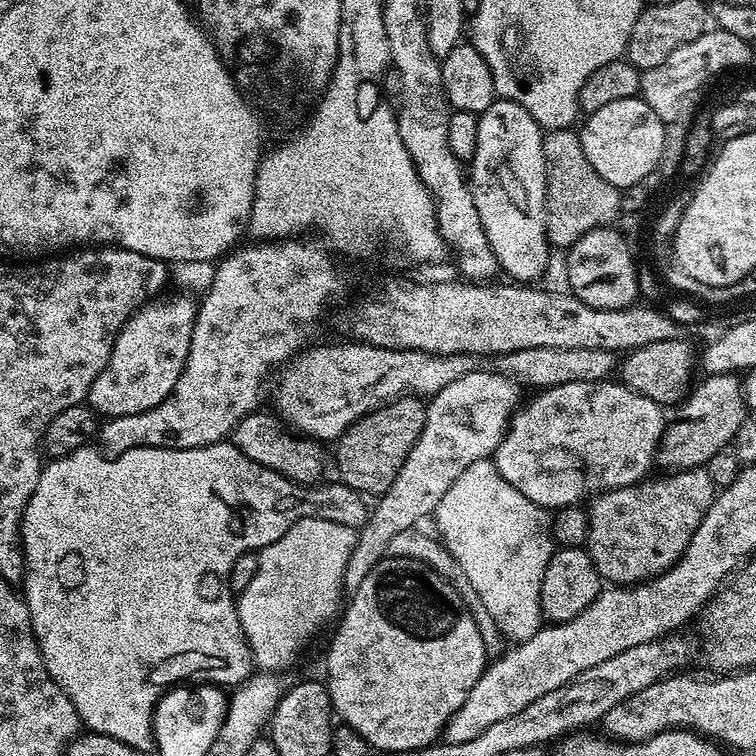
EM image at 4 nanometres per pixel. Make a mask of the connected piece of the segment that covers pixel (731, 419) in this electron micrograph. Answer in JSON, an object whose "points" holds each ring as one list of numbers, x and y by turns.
{"points":[[722,373,721,376,707,375,700,385,697,383,685,395,682,403,675,409,676,417,664,429,660,446,654,461,657,469,669,473,683,472,689,468,703,468,718,450,729,447,736,439,738,428,746,417,744,389,739,375]]}

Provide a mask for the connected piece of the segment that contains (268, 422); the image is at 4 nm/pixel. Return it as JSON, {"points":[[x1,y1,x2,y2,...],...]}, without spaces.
{"points":[[257,410,242,417,230,437,231,443,242,450,246,458,263,468,269,468,301,486,315,485,323,477,320,476,324,472,324,452,320,449,323,447,317,441,293,430,279,415,264,411]]}

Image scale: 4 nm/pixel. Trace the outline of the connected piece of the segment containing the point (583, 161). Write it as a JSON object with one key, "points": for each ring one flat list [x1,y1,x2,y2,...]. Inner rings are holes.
{"points":[[553,128,544,132,542,142,542,158,546,162,546,182,544,183,544,225,548,235,548,243,553,249,567,250,572,247,582,234,595,228,606,228,615,225,616,215,621,215,621,189,615,188,594,166,590,166,590,158,582,150,579,131,572,128]]}

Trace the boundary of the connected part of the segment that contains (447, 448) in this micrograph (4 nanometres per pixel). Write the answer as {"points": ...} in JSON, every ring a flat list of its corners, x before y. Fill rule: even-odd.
{"points":[[477,370,467,372,462,378,450,382,436,396,427,401,426,422,422,426,422,434,418,438,418,442,414,442,402,470,398,470,392,485,375,501,376,508,374,504,367,524,359,529,356,544,346,562,345,593,356,592,362,578,366,578,366,574,370,574,370,570,379,560,385,559,386,545,390,543,390,538,394,538,394,534,399,534,401,530,417,527,424,522,420,520,426,519,431,512,433,515,439,509,446,490,450,490,450,486,454,486,454,482,462,474,462,470,466,470,474,462,489,459,495,453,512,422,514,413,521,407,520,392,522,392,521,385,510,379,509,376,503,376,502,373,495,370,489,370,489,372]]}

